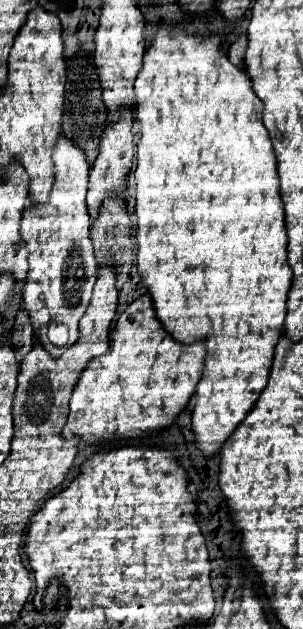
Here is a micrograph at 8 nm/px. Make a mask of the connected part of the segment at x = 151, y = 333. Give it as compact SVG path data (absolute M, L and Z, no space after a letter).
M149 294L137 298L129 308L119 316L117 326L111 330L109 348L103 356L89 362L87 370L83 370L79 384L73 390L69 404L69 420L63 426L63 438L81 438L85 446L105 446L121 440L133 438L149 438L153 432L165 430L173 424L173 420L185 410L189 398L195 392L197 378L201 380L205 362L205 344L195 342L185 346L171 338L171 334L161 328L161 322L155 318L153 302Z

